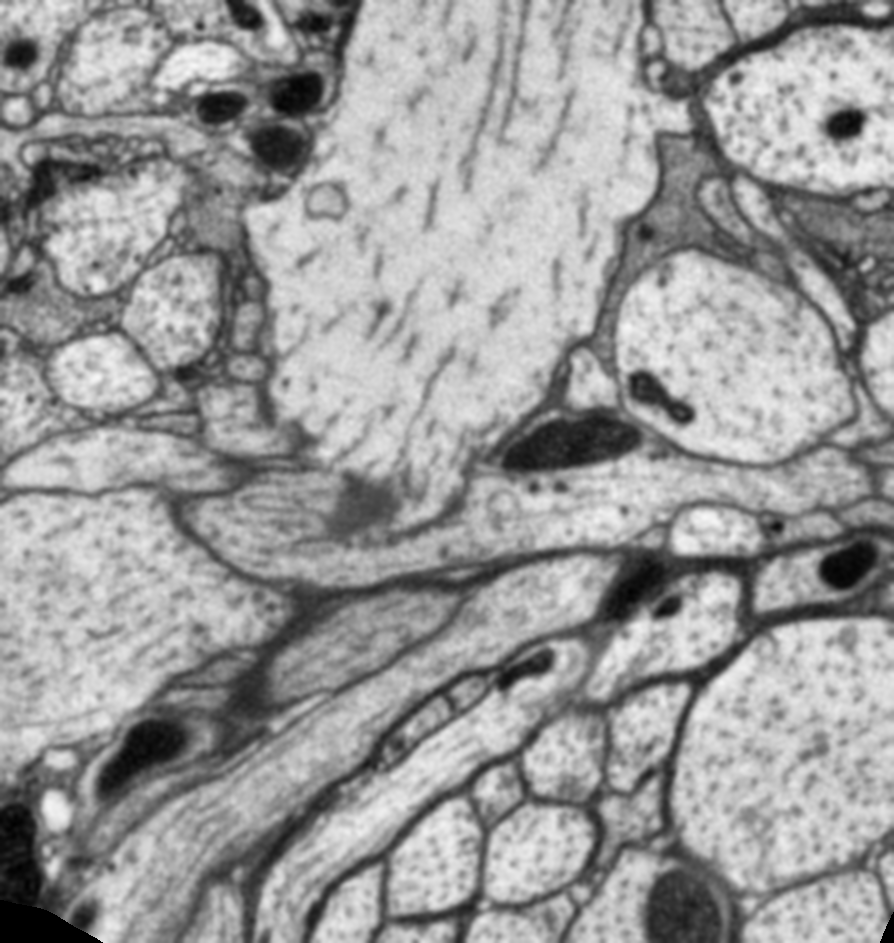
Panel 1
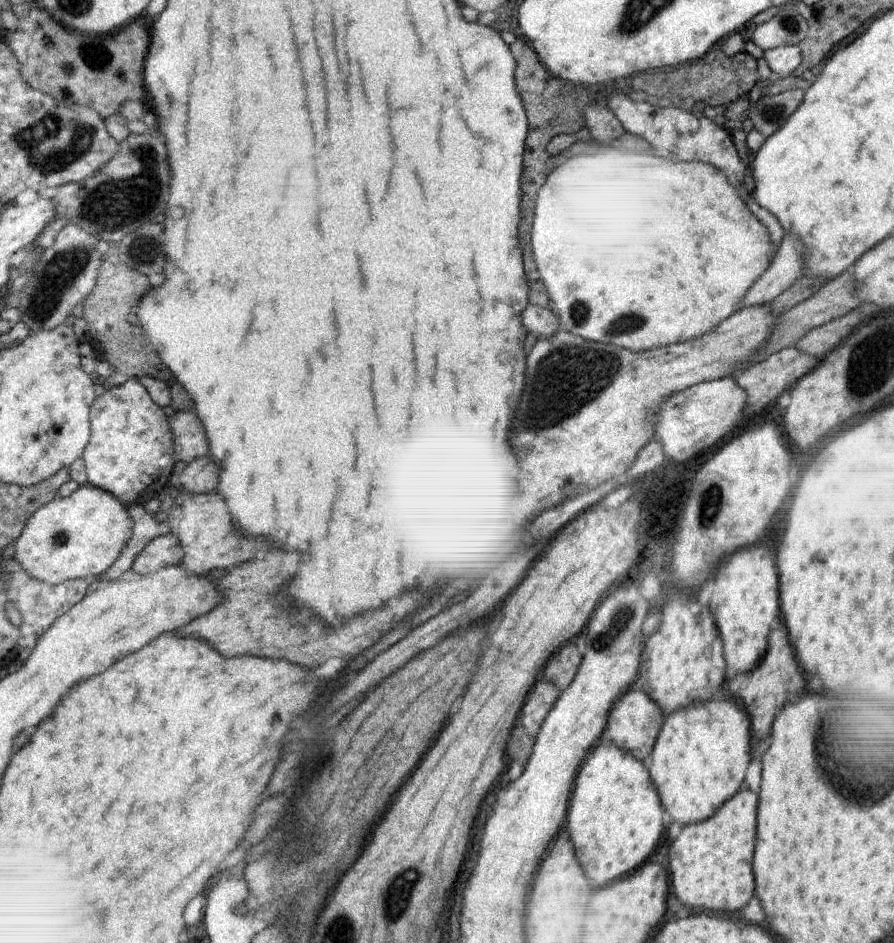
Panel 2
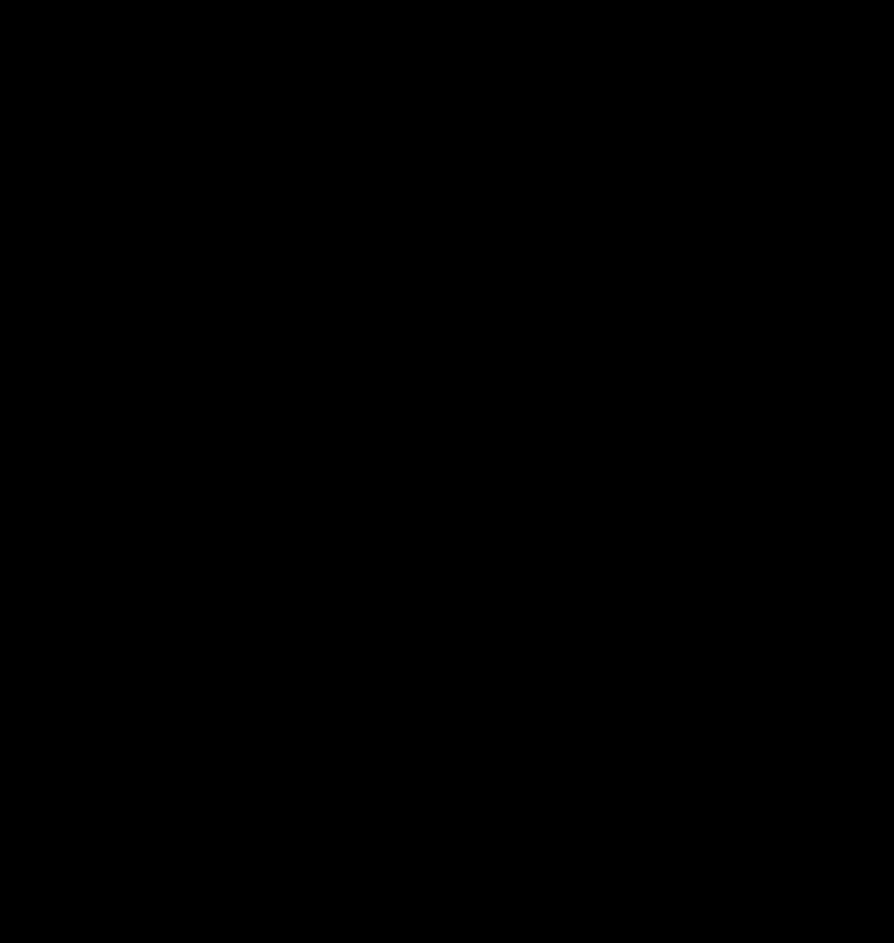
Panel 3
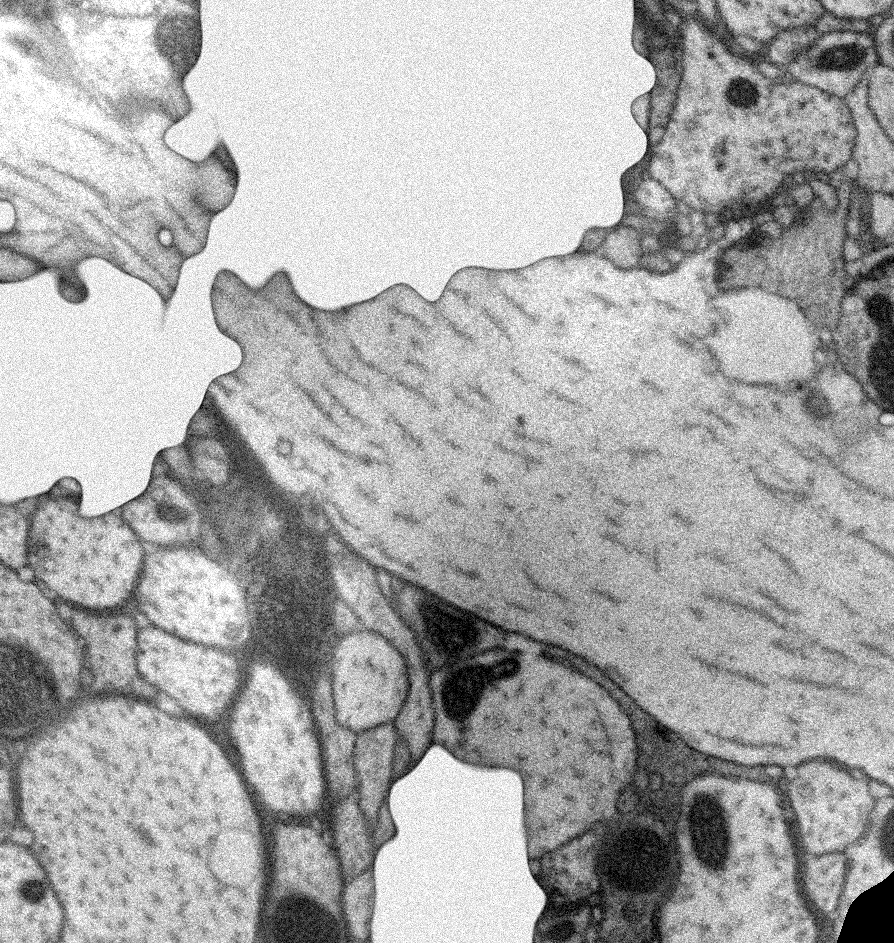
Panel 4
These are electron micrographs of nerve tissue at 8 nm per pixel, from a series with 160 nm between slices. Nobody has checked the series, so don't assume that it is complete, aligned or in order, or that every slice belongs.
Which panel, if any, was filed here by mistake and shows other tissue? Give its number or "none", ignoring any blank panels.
none

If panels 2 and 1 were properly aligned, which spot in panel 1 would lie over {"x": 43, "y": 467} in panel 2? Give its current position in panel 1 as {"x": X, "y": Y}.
{"x": 84, "y": 294}

